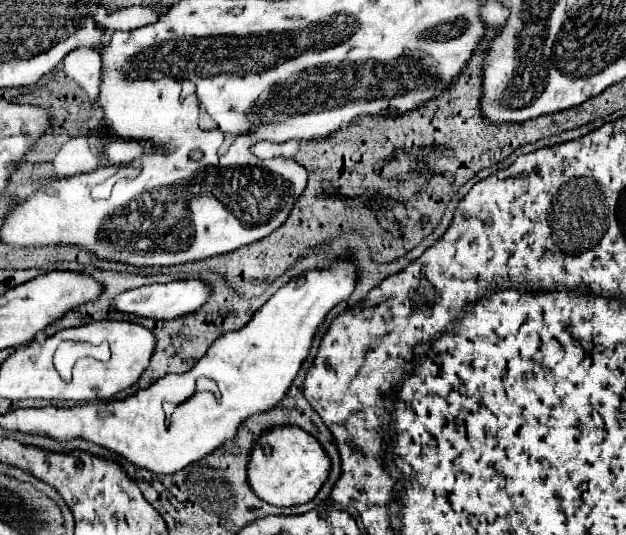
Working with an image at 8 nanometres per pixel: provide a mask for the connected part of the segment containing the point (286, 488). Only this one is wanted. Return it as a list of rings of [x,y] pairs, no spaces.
[[[275,425],[261,433],[249,453],[247,481],[259,499],[277,507],[291,507],[311,501],[329,477],[329,457],[315,437],[301,427]]]

